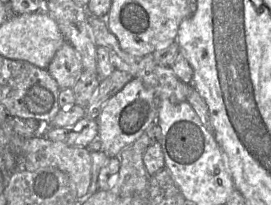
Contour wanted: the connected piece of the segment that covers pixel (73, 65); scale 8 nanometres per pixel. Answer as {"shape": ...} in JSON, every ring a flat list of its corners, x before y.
{"shape":[[65,41,57,50,47,71,56,80,60,89,73,89,83,71,83,67,78,52,68,41]]}

